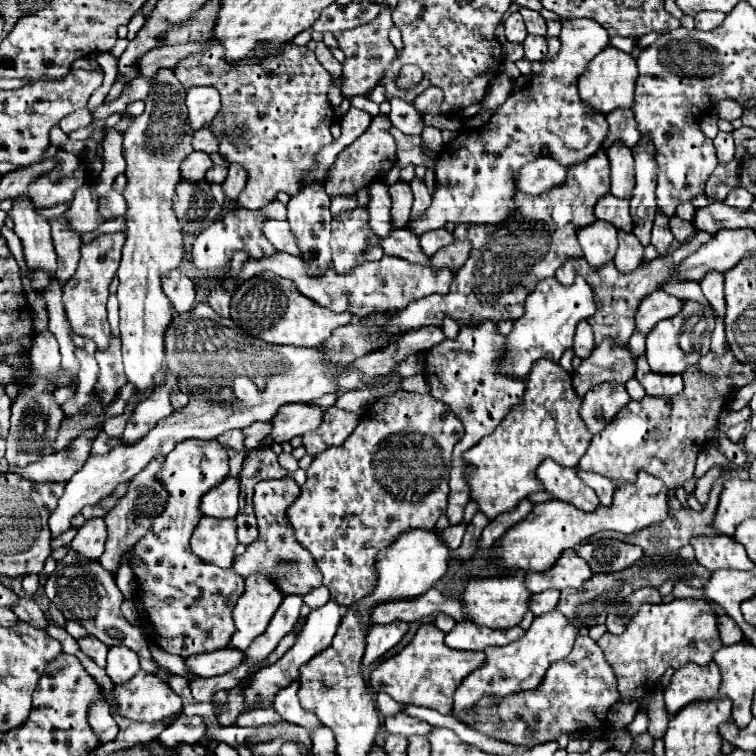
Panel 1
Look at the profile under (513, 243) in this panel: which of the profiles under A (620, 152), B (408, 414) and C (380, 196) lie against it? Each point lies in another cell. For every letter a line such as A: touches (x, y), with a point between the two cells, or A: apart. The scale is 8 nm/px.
A: touches (609, 169)
B: apart
C: apart

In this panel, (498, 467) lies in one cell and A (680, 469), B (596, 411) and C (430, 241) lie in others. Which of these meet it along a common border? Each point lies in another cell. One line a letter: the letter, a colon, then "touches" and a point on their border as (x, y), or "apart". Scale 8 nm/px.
A: touches (586, 449)
B: touches (582, 418)
C: apart

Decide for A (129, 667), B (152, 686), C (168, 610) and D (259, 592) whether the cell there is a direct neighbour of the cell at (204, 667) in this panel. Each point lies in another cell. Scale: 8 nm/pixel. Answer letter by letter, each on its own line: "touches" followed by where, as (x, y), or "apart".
A: apart
B: apart
C: touches (206, 652)
D: touches (237, 648)

